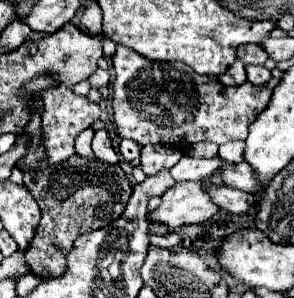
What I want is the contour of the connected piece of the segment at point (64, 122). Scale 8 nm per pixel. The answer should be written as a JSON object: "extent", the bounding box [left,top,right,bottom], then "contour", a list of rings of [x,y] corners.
{"extent":[41,87,101,163],"contour":[[[51,87],[51,89],[45,89],[41,93],[43,97],[43,113],[41,113],[41,119],[43,119],[43,125],[41,125],[41,143],[47,151],[47,157],[49,157],[49,163],[61,163],[61,161],[67,161],[69,155],[75,153],[75,147],[73,147],[73,141],[75,137],[91,127],[99,115],[101,115],[101,109],[97,103],[89,103],[87,97],[81,97],[81,95],[75,95],[71,89],[65,89],[65,87]]]}

